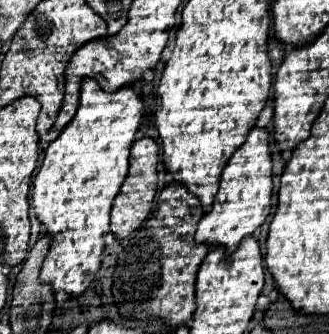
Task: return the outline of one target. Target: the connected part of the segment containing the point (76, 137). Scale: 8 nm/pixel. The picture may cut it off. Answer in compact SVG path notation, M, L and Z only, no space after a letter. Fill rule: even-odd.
M94 79L82 81L80 107L74 119L66 125L56 141L46 149L44 163L34 177L32 189L32 209L38 221L46 227L46 233L52 237L48 257L42 265L40 281L48 283L54 293L66 291L68 295L82 295L88 285L94 281L96 271L100 269L100 255L104 251L104 239L110 231L110 209L112 201L118 195L118 189L128 171L128 155L134 143L134 135L142 121L142 99L134 93L132 87L122 87L114 93L106 93Z

